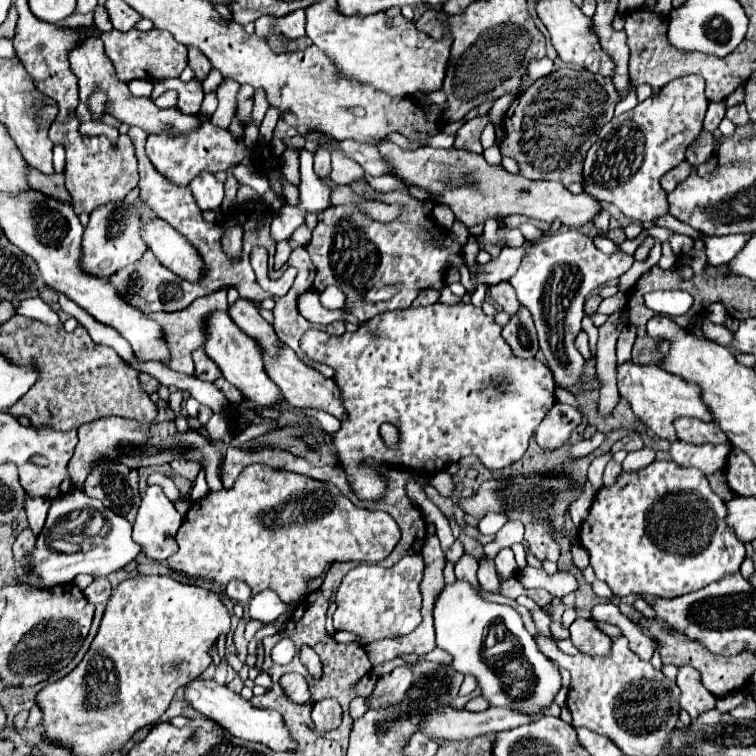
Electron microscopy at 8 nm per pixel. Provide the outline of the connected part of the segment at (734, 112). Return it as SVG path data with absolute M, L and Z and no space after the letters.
M737 104L733 108L727 108L725 118L729 118L735 126L745 126L749 122L749 114L745 110L745 104Z

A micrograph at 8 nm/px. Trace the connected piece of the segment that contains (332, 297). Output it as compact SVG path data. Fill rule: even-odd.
M329 286L321 292L321 304L327 308L343 308L347 302L347 296L337 286Z

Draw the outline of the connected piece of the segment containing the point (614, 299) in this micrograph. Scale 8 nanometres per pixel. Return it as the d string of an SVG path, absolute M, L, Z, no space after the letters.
M619 291L614 296L604 299L596 313L611 315L616 311L623 310L627 304L627 294Z

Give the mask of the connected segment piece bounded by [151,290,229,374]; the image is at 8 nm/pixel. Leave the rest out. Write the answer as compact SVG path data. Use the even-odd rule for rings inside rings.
M217 290L215 294L197 298L195 302L191 302L191 306L187 306L183 310L177 310L177 312L155 312L155 314L151 314L151 318L155 318L163 326L163 330L167 332L167 344L171 346L171 358L173 358L171 368L173 370L183 372L183 374L193 374L191 352L195 348L203 346L203 342L205 342L205 320L217 308L229 308L225 290Z

